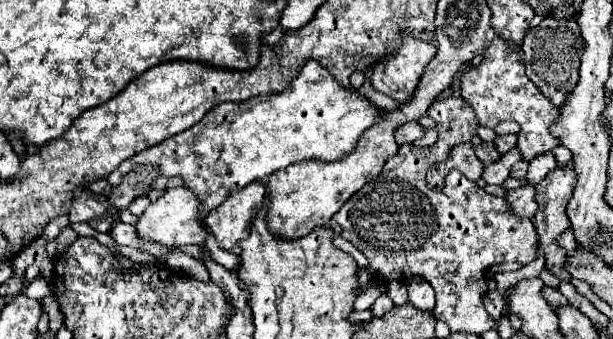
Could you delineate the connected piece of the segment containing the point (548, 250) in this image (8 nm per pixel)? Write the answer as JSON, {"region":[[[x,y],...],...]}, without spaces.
{"region":[[[569,162],[567,168],[555,168],[553,172],[549,172],[547,178],[535,186],[539,210],[537,210],[535,216],[533,216],[533,224],[535,224],[537,236],[539,236],[539,246],[541,246],[543,252],[545,252],[545,268],[547,268],[549,272],[553,272],[559,280],[571,280],[571,274],[563,270],[565,252],[563,252],[563,248],[557,244],[557,238],[569,228],[569,218],[567,218],[567,214],[565,214],[565,206],[567,206],[567,202],[569,202],[569,198],[571,198],[573,186],[575,186],[575,170],[573,170],[573,164],[571,164],[571,162]]]}

